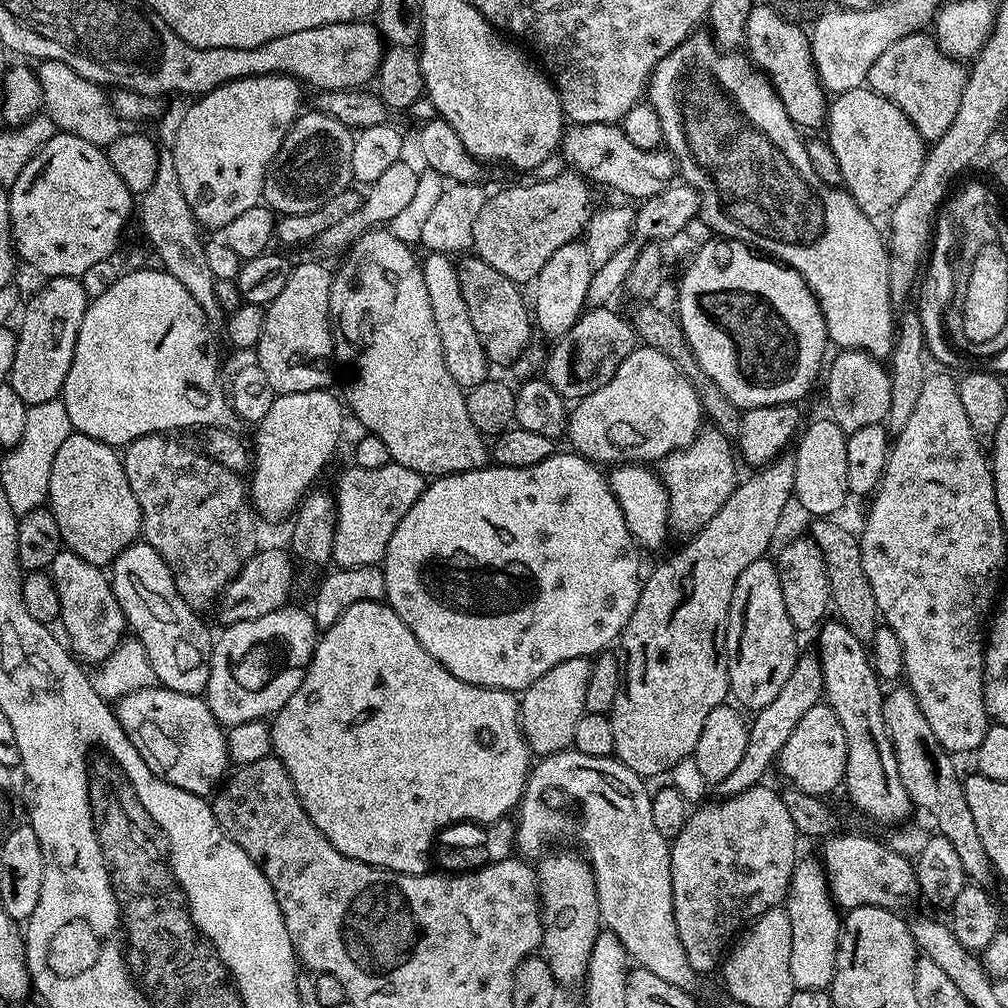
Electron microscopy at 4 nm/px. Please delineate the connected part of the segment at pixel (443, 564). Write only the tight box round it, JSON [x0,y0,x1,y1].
[382,451,642,694]

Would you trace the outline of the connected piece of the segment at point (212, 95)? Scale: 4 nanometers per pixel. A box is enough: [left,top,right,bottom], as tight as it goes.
[170,76,301,230]

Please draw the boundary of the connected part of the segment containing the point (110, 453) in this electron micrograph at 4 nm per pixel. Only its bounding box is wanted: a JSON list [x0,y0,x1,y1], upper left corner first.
[47,430,142,566]

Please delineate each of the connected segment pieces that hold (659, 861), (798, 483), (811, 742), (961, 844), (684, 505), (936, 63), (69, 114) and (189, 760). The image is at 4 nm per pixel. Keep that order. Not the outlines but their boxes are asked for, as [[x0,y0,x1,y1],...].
[[516,748,700,991],[792,418,850,518],[778,703,848,797],[882,682,994,881],[658,426,738,538],[866,30,967,142],[36,60,122,149],[114,686,230,798]]

